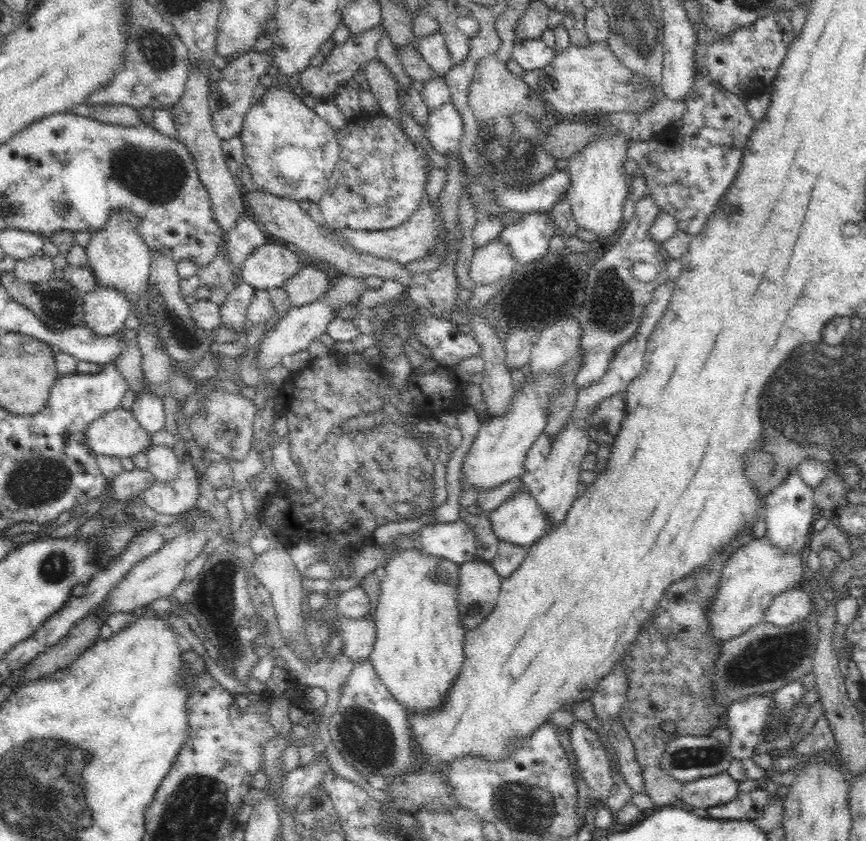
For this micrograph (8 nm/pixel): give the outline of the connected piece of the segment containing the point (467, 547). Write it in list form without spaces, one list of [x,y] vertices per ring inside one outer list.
[[[460,519],[448,524],[424,525],[414,543],[418,551],[462,565],[478,558],[478,540],[470,525]]]

